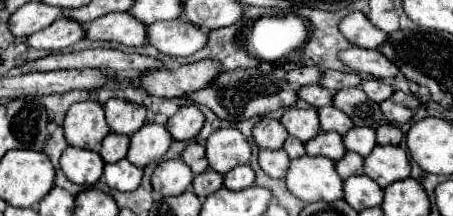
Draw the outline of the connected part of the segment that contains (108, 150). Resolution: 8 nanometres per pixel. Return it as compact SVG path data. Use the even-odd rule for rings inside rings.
M109 133L109 135L101 141L101 151L99 151L99 155L103 157L105 163L117 163L119 159L125 159L127 151L129 151L129 137L127 137L127 135Z

